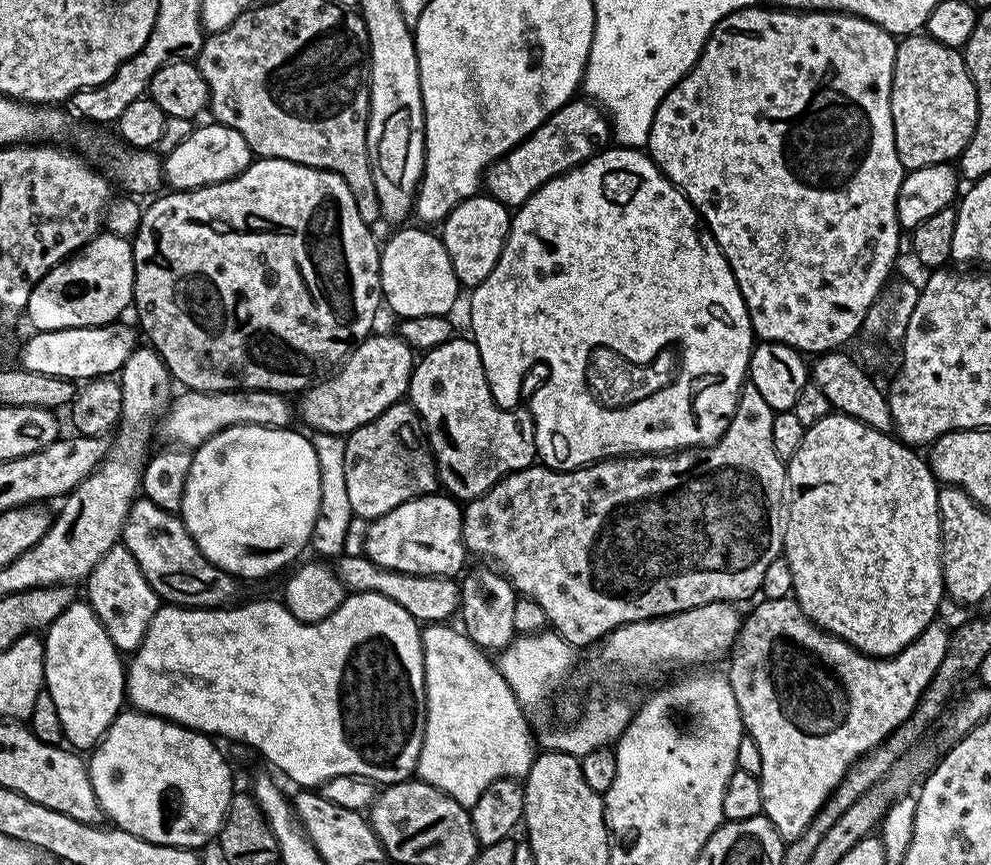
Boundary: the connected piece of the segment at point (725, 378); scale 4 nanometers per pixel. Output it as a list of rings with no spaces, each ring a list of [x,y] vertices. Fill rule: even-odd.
[[[605,147],[604,151],[584,160],[577,168],[563,172],[561,176],[556,176],[533,192],[525,204],[515,209],[504,249],[494,270],[490,270],[486,282],[471,289],[470,296],[470,338],[478,346],[478,354],[482,354],[486,382],[499,408],[515,409],[519,405],[516,403],[520,400],[524,375],[535,364],[545,364],[548,367],[548,381],[533,390],[532,408],[530,407],[532,422],[536,426],[536,454],[539,463],[545,468],[555,468],[558,472],[573,472],[585,464],[595,464],[597,460],[610,460],[633,454],[663,454],[712,444],[724,433],[738,406],[740,387],[746,383],[748,363],[754,347],[752,323],[748,317],[746,302],[738,290],[732,267],[716,245],[716,239],[702,231],[702,221],[696,207],[680,193],[680,189],[664,177],[651,156],[641,149]]]

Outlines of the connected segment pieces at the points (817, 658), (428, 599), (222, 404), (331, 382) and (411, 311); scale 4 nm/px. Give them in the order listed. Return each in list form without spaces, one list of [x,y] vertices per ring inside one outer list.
[[[761,599],[761,604],[752,613],[743,617],[740,625],[740,635],[734,645],[735,651],[740,651],[732,660],[732,669],[726,672],[730,686],[734,690],[734,698],[738,698],[738,710],[744,723],[747,735],[758,746],[758,754],[762,754],[762,766],[760,767],[760,789],[764,799],[763,815],[768,817],[771,824],[783,826],[783,824],[800,824],[807,826],[812,823],[816,813],[824,807],[829,796],[835,792],[836,787],[845,779],[844,776],[863,757],[864,753],[881,744],[895,728],[912,717],[920,695],[928,688],[928,683],[934,678],[938,666],[942,666],[942,658],[948,656],[949,629],[944,629],[940,622],[933,622],[922,630],[922,634],[912,644],[907,644],[901,652],[887,658],[867,656],[859,652],[853,644],[848,644],[839,636],[824,631],[800,609],[795,599],[782,600]]]
[[[367,555],[335,557],[334,571],[336,577],[344,583],[349,593],[373,592],[398,602],[406,614],[410,614],[421,625],[436,626],[448,622],[452,615],[457,615],[460,608],[461,585],[451,576],[415,576],[405,572],[392,572],[389,568],[379,568]]]
[[[237,388],[235,392],[193,392],[184,390],[173,399],[159,421],[158,429],[167,443],[189,450],[195,450],[206,443],[214,434],[230,426],[266,426],[267,428],[286,428],[294,420],[294,404],[283,392],[258,390],[257,388]]]
[[[373,334],[358,345],[327,378],[313,383],[298,400],[298,416],[312,427],[313,433],[329,432],[347,437],[349,432],[366,426],[392,404],[405,399],[414,367],[414,352],[399,335]]]
[[[408,226],[397,227],[400,229],[388,241],[383,241],[380,249],[383,303],[396,318],[448,316],[462,293],[460,279],[454,274],[454,266],[450,266],[450,254],[446,254],[446,246],[435,231],[424,226],[404,227]]]

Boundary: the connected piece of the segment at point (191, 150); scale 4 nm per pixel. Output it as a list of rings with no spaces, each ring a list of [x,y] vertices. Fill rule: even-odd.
[[[207,122],[196,128],[185,140],[180,140],[163,157],[163,183],[172,190],[205,188],[211,184],[221,184],[242,174],[254,159],[252,147],[234,130],[225,124]]]

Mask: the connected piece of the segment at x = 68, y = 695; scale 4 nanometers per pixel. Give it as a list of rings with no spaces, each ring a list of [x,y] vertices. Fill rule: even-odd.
[[[73,602],[46,629],[44,688],[58,706],[63,739],[73,749],[91,749],[120,715],[126,700],[126,664],[91,604]]]

